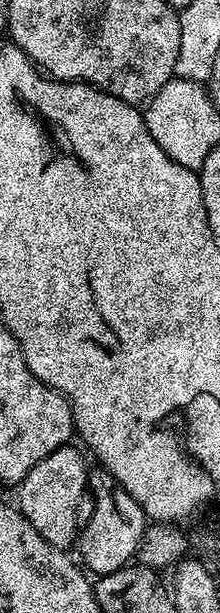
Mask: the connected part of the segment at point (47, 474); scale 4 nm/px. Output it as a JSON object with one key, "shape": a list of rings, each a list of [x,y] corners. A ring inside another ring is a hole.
{"shape":[[[67,443],[61,449],[52,451],[48,459],[36,463],[32,471],[17,486],[18,501],[16,508],[40,531],[40,535],[52,547],[66,551],[75,544],[79,536],[76,527],[75,510],[79,506],[82,496],[88,493],[88,468],[86,461],[82,458],[81,448],[73,449],[73,444]]]}

